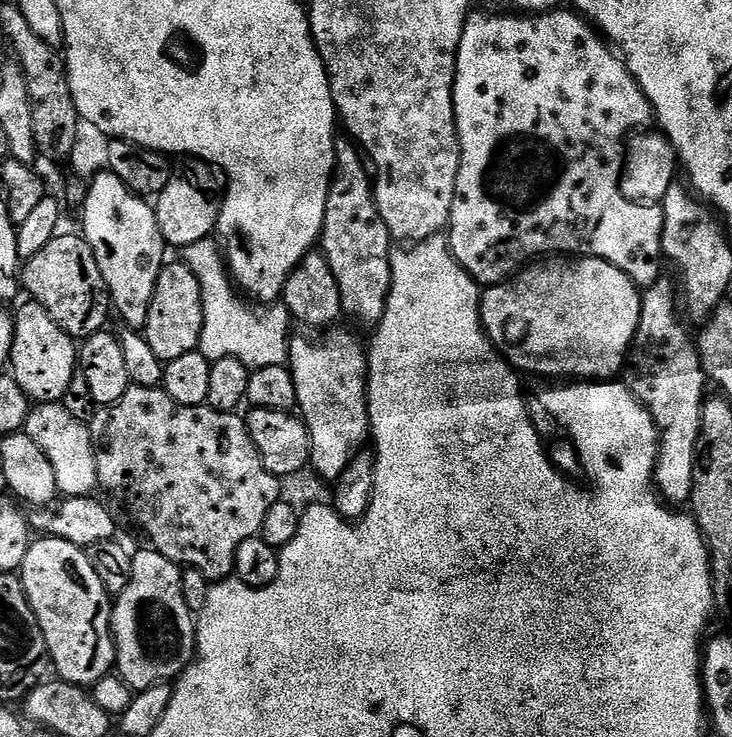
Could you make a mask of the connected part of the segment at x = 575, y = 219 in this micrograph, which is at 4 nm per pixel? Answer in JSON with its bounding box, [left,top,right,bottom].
[450,10,664,289]

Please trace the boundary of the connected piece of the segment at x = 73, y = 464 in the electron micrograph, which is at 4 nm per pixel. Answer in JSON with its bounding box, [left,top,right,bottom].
[22,403,100,497]

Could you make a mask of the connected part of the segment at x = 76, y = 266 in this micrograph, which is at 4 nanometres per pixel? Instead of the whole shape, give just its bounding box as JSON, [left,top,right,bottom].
[22,234,110,338]

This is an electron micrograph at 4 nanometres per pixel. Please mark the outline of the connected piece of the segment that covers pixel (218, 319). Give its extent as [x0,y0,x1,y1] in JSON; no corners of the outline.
[182,239,290,370]

